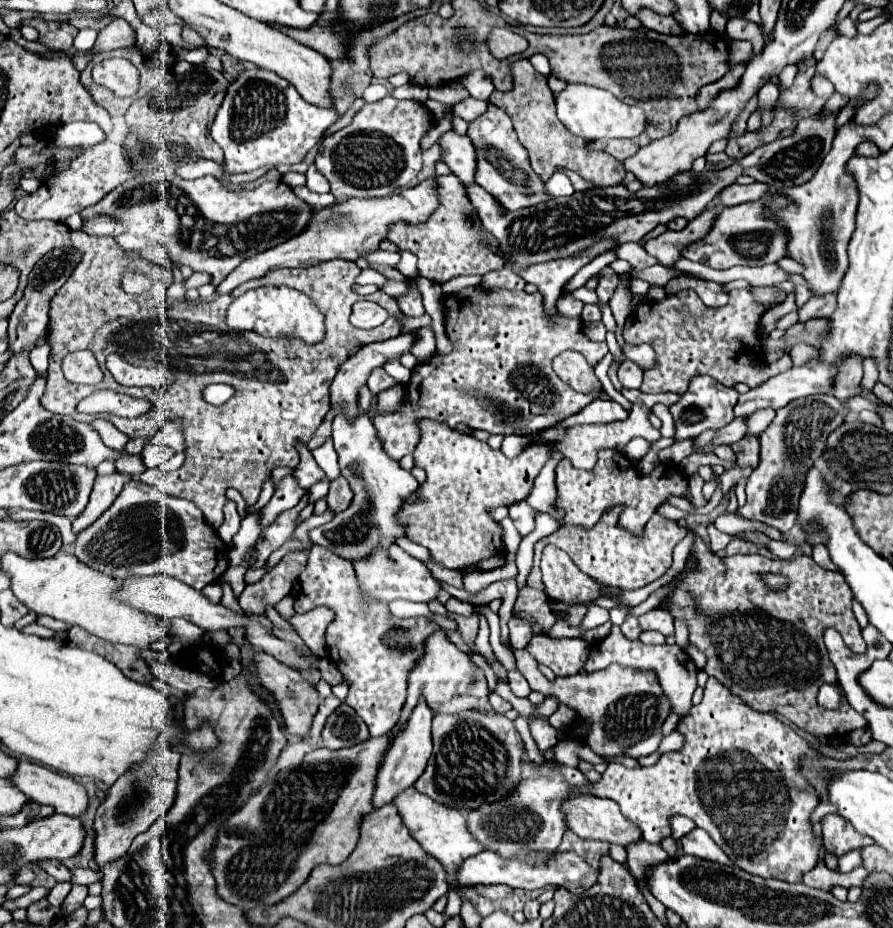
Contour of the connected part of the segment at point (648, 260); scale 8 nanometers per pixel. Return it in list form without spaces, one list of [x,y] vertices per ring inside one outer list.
[[[632,241],[618,245],[616,257],[618,257],[618,259],[626,259],[634,269],[644,269],[645,267],[650,267],[658,263],[656,257],[650,257],[650,255],[644,251],[642,243],[632,243]]]

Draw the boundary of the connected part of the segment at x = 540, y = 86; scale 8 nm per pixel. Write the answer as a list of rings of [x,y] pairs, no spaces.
[[[528,59],[516,61],[512,65],[512,73],[514,73],[514,89],[508,93],[494,91],[488,101],[492,105],[504,109],[510,115],[518,141],[528,149],[532,169],[538,173],[538,177],[542,181],[546,181],[558,169],[570,169],[570,171],[576,171],[578,175],[582,175],[584,179],[594,181],[598,187],[618,185],[626,175],[622,163],[616,161],[610,153],[588,149],[588,143],[590,143],[588,139],[568,133],[568,129],[556,117],[556,103],[554,103],[554,95],[548,87],[548,79],[544,75],[540,75],[530,65]]]

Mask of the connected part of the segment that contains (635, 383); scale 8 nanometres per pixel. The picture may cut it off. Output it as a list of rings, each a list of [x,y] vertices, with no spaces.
[[[624,359],[624,363],[618,369],[618,379],[628,389],[640,389],[640,385],[642,385],[642,369],[640,369],[640,365],[636,365],[634,361]]]

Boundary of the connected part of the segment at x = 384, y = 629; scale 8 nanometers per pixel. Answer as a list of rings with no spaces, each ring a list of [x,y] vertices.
[[[314,549],[308,555],[308,565],[298,577],[300,593],[296,597],[296,613],[306,613],[324,605],[336,613],[336,619],[326,629],[328,657],[338,665],[344,679],[350,683],[346,703],[364,719],[372,737],[380,737],[392,729],[396,715],[400,715],[406,701],[408,669],[414,661],[424,657],[424,641],[440,627],[428,617],[400,619],[392,617],[388,603],[372,603],[356,599],[360,585],[350,561],[328,553],[328,549]]]

